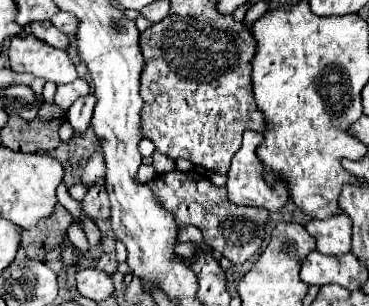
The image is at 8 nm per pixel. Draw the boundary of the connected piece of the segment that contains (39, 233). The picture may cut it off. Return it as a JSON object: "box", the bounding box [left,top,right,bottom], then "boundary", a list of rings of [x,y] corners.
{"box":[21,204,73,260],"boundary":[[[57,204],[53,214],[49,218],[43,218],[33,232],[27,234],[27,230],[23,230],[21,246],[25,248],[27,256],[33,260],[43,260],[49,250],[59,246],[71,222],[73,222],[73,216],[67,210],[63,210],[61,204]]]}

